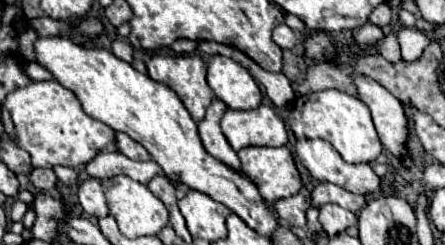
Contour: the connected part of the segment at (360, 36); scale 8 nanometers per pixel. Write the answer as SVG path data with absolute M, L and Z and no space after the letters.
M364 24L358 30L354 30L354 40L360 46L376 46L382 38L384 38L382 30L378 26L374 26L374 24Z

